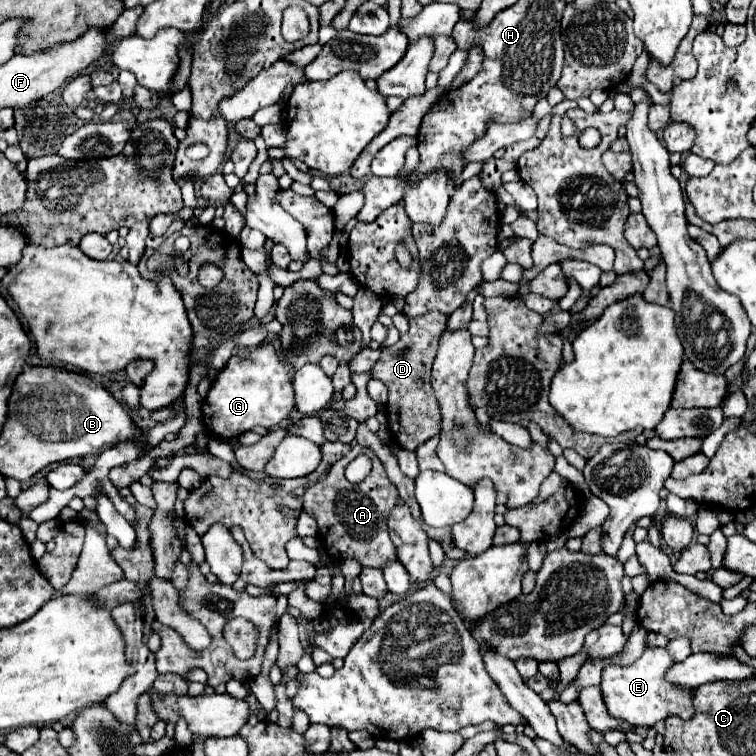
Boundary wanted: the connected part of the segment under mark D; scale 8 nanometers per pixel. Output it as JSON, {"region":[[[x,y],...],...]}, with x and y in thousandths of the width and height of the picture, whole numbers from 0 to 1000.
{"region":[[[566,411],[553,419],[540,419],[542,435],[529,443],[526,454],[505,462],[505,470],[492,488],[492,499],[503,501],[513,512],[513,565],[526,589],[540,597],[550,597],[553,589],[582,573],[582,538],[571,520],[569,488],[590,425],[593,417],[582,411]]]}

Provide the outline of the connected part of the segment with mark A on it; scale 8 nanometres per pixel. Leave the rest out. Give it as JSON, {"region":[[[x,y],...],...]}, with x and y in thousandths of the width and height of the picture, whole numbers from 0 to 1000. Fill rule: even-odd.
{"region":[[[468,589],[455,607],[439,615],[431,634],[423,634],[402,652],[402,676],[418,684],[421,710],[429,713],[426,721],[439,742],[471,739],[479,750],[508,753],[508,747],[524,742],[524,724],[519,724],[519,713],[513,710],[513,694],[511,694],[513,681],[524,668],[524,663],[526,663],[526,647],[516,639],[503,607],[484,591]],[[476,599],[487,602],[495,618],[492,626],[479,639],[468,642],[455,631],[455,620]]]}

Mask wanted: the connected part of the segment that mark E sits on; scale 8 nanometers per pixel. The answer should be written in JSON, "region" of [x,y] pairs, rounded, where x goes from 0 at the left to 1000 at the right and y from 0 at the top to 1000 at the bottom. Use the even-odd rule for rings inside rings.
{"region":[[[857,856],[849,869],[831,880],[802,880],[796,888],[796,919],[804,935],[804,943],[847,962],[865,962],[870,954],[878,954],[889,946],[899,951],[915,951],[918,933],[915,933],[915,909],[899,909],[881,903],[881,890],[892,880],[892,869],[884,858],[865,858]]]}

